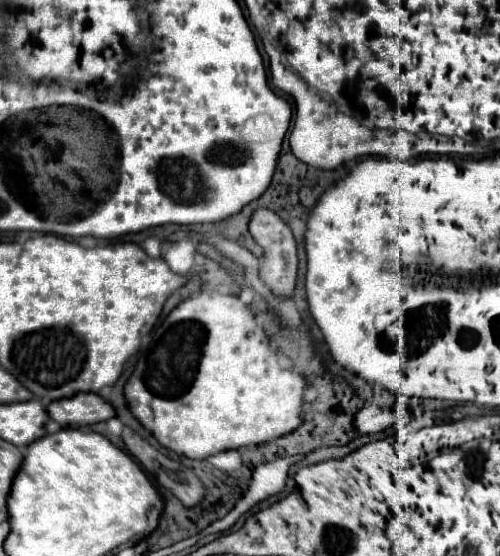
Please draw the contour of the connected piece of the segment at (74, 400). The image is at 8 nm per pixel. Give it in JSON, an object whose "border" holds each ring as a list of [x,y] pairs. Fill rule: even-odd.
{"border":[[[77,393],[73,397],[53,401],[47,407],[47,411],[51,419],[57,421],[61,427],[93,425],[117,415],[113,405],[103,397],[99,397],[97,393]]]}

